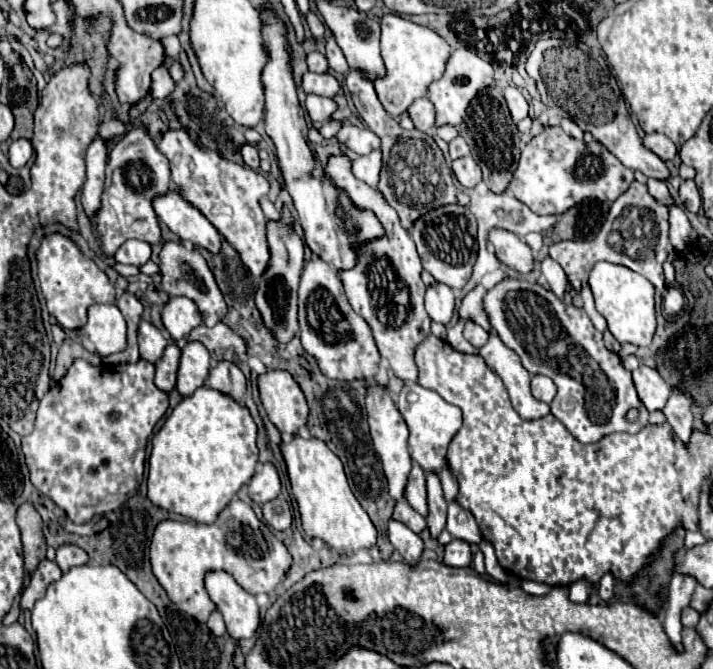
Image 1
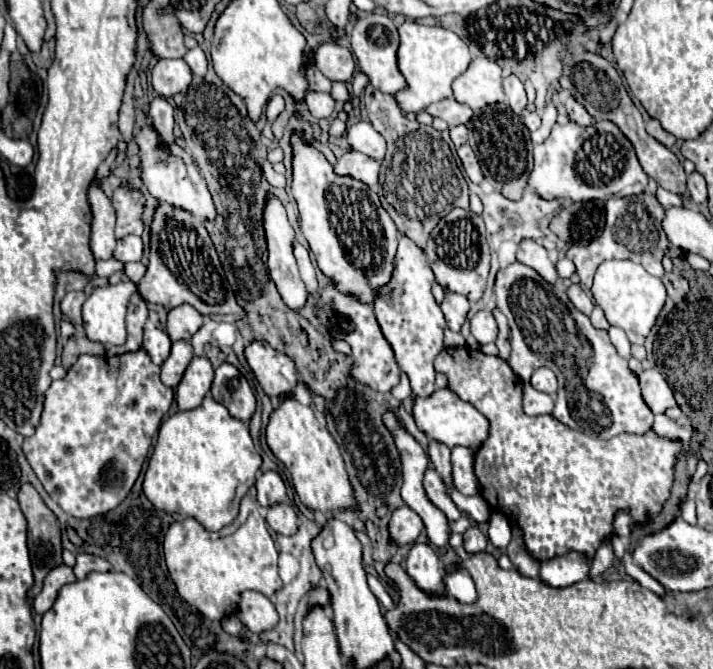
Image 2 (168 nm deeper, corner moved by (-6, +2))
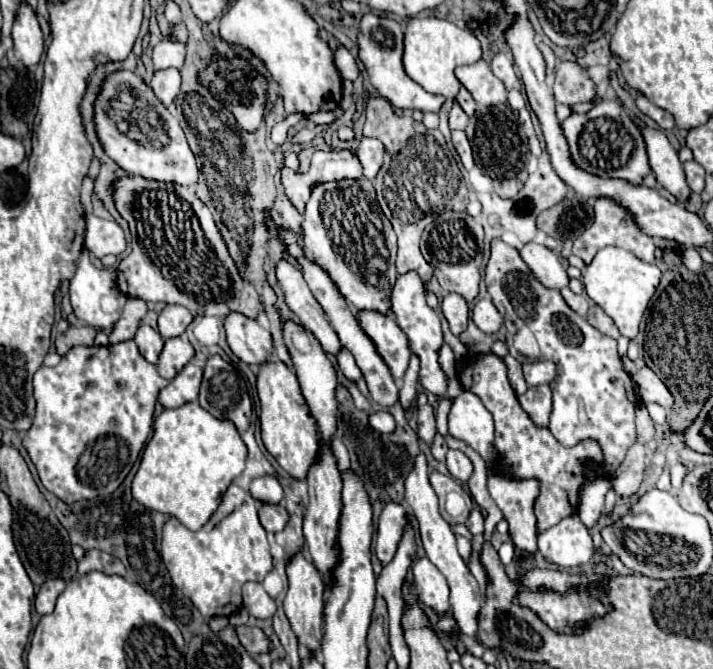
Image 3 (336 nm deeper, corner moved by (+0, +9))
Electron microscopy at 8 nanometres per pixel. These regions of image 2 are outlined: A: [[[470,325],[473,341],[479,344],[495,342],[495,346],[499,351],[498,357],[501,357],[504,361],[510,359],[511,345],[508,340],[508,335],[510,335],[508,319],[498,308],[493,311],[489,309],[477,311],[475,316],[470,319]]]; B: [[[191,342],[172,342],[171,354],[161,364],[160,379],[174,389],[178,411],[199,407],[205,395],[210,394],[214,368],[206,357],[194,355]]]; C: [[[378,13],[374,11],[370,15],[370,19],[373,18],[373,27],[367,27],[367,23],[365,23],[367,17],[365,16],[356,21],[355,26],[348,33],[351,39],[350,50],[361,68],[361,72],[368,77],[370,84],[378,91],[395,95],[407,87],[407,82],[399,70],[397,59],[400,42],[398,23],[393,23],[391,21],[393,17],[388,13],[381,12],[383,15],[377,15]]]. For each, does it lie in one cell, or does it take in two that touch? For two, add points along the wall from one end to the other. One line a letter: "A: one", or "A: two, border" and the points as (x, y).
A: two, border (492, 311), (498, 328), (495, 341)
B: two, border (194, 355), (190, 359), (175, 390)
C: one

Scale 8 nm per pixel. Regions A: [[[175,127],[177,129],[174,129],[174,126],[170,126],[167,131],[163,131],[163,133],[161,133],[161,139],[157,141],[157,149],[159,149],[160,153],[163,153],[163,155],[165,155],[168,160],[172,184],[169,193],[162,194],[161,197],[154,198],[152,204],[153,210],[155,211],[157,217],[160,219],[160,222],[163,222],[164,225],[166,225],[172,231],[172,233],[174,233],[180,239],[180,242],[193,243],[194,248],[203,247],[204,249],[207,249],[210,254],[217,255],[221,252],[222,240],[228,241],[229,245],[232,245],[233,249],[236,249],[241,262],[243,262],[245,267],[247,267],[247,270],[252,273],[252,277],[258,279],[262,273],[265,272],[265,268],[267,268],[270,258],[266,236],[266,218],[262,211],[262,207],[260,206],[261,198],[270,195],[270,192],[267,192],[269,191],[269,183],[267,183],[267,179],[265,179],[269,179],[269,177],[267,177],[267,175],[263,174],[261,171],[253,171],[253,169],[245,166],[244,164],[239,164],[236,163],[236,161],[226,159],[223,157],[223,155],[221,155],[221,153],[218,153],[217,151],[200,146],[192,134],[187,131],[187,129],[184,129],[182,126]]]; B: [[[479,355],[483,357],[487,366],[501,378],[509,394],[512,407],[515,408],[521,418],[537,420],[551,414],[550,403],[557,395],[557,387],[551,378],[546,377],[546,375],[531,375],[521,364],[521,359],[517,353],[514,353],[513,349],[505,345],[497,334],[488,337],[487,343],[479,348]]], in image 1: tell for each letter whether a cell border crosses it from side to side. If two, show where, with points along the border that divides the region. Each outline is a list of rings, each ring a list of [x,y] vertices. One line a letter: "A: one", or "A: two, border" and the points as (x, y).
A: two, border (171, 187), (192, 204), (223, 239)
B: two, border (532, 375), (529, 383), (530, 392), (542, 402), (549, 404)

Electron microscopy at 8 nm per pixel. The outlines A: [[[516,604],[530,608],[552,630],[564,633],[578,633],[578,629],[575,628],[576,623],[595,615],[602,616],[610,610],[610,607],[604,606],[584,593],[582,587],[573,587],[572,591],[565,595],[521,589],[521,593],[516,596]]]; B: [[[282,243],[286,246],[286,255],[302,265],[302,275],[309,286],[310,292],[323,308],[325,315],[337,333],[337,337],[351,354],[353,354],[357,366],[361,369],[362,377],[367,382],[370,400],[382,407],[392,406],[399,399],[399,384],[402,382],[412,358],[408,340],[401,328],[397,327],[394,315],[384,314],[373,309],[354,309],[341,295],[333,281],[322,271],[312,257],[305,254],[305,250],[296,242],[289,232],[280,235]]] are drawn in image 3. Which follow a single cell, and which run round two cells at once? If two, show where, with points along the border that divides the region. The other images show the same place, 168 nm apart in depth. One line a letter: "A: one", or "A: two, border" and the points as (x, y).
A: one
B: two, border (355, 310), (353, 316), (357, 325), (368, 337), (389, 375), (397, 383)

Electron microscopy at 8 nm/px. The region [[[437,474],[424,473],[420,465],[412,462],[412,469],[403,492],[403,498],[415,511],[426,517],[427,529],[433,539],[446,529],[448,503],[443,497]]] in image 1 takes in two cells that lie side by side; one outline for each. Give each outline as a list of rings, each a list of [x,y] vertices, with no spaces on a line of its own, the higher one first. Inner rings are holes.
[[[412,462],[412,469],[403,492],[403,498],[420,515],[427,516],[426,474],[420,465],[415,462]]]
[[[426,473],[426,493],[428,514],[426,516],[427,529],[433,539],[446,529],[448,503],[443,497],[441,482],[437,474]]]

